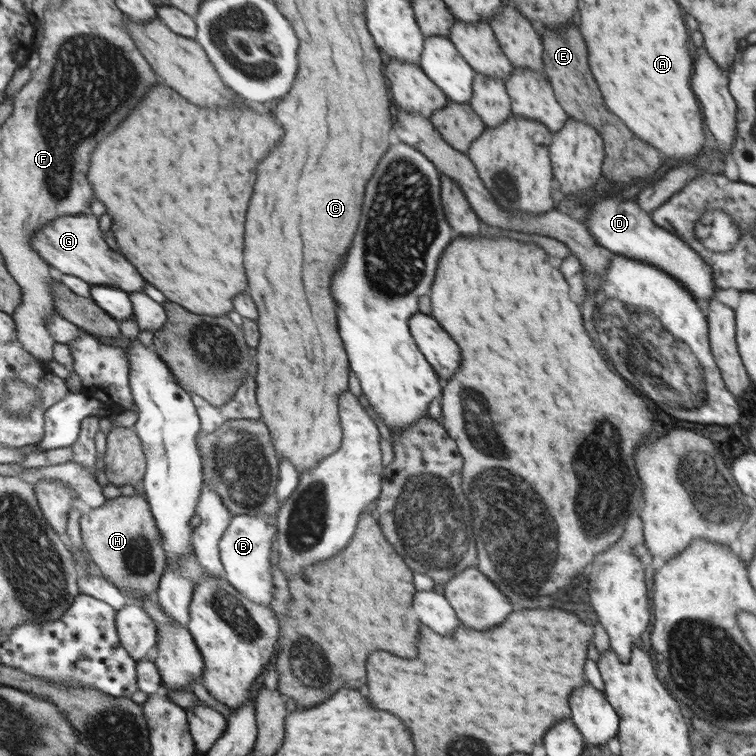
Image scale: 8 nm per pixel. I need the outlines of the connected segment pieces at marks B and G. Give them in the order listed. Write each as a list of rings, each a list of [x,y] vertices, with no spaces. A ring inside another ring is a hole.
[[[235,515],[220,542],[220,557],[227,571],[226,579],[257,604],[272,608],[275,594],[271,557],[278,536],[277,518],[273,515]]]
[[[93,212],[59,217],[32,238],[32,246],[61,273],[75,275],[92,285],[116,286],[125,292],[143,292],[145,280],[137,268],[121,254],[113,252],[101,234],[99,218]]]

